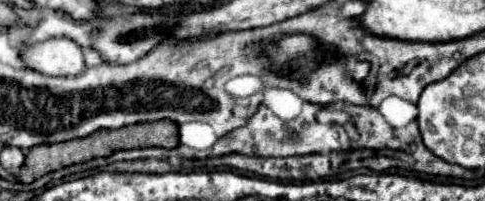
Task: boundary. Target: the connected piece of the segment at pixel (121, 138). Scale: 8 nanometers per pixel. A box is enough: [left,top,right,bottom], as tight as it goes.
[16,120,178,182]

